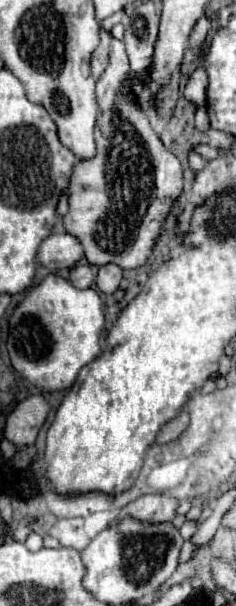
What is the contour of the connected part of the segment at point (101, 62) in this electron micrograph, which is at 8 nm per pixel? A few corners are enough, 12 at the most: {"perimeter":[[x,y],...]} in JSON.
{"perimeter":[[101,30],[101,44],[93,52],[93,78],[101,78],[109,64],[111,34]]}

